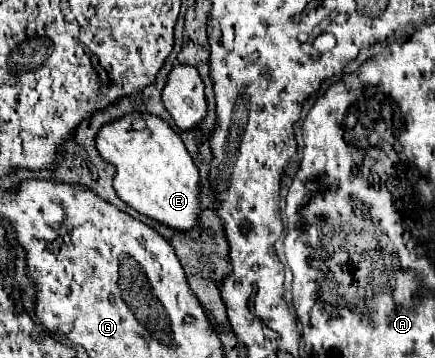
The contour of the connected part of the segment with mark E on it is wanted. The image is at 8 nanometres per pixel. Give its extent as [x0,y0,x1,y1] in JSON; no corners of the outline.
[97,115,199,231]

